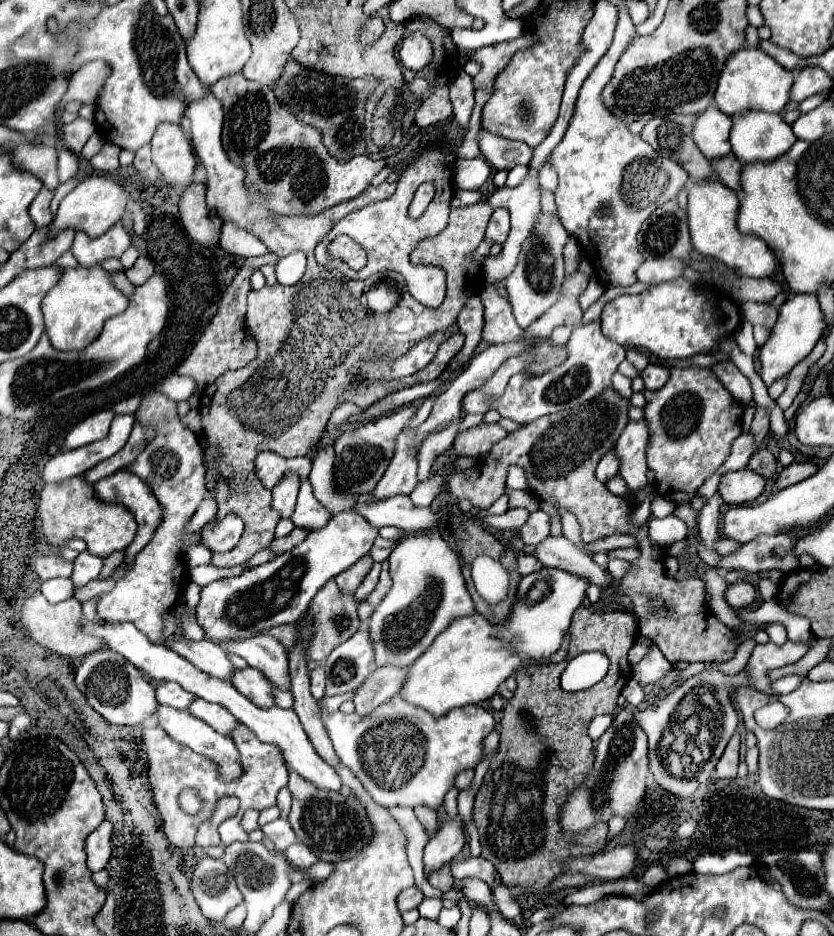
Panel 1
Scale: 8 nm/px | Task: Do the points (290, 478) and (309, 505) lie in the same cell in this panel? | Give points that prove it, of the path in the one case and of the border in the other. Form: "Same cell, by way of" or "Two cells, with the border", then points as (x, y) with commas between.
Two cells, with the border (291, 517), (296, 506), (301, 480)

